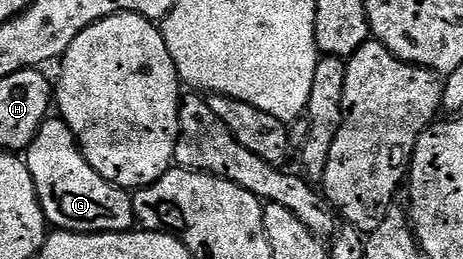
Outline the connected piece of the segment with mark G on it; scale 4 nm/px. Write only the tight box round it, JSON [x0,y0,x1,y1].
[25,117,136,235]

